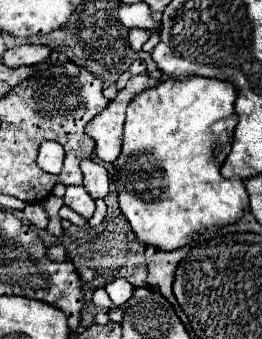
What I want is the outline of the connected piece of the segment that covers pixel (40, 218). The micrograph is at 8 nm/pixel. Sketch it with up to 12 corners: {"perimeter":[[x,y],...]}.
{"perimeter":[[40,202],[28,204],[24,214],[36,228],[46,228],[48,216]]}

